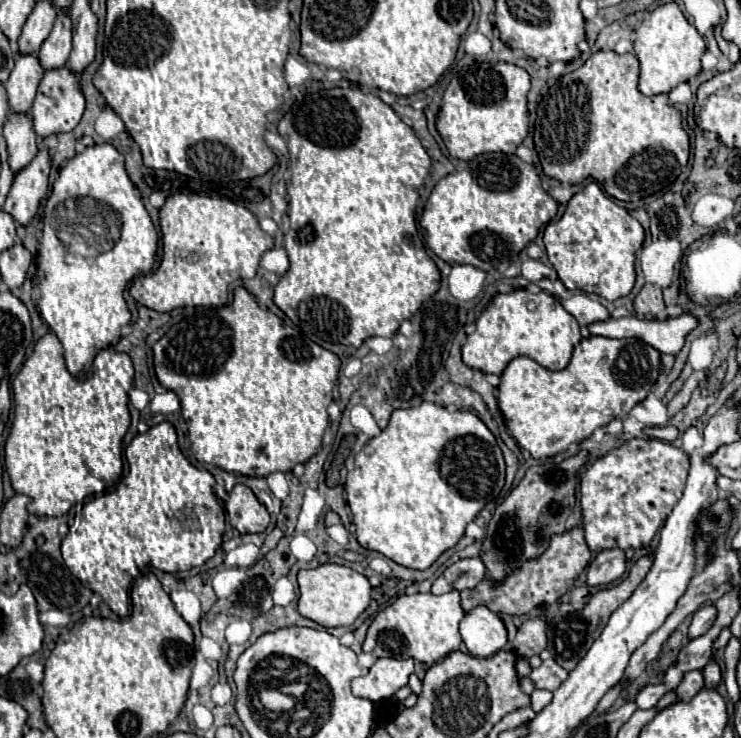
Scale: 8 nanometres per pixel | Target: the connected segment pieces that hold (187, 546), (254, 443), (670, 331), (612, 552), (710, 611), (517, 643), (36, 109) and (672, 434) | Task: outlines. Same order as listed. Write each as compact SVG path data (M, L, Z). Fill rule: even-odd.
M168 421L154 425L144 435L136 435L126 447L126 461L128 475L122 477L116 490L103 492L84 503L81 515L80 511L74 515L68 535L62 539L62 557L72 575L78 577L84 587L98 593L120 618L130 613L129 593L138 567L136 557L146 559L146 565L166 573L188 571L214 557L224 533L224 509L212 491L214 477L186 461L178 449L176 431Z
M236 287L234 301L230 305L224 305L220 309L196 309L196 313L192 317L182 319L180 323L172 325L166 331L166 335L152 347L152 351L154 351L154 371L156 371L156 377L158 377L160 385L164 389L174 391L180 399L182 417L188 425L188 439L192 443L190 451L200 463L216 465L216 467L220 467L224 471L230 471L230 473L266 477L274 471L292 471L292 467L296 463L306 463L318 451L318 447L322 445L322 435L328 427L326 407L332 403L332 389L334 389L334 381L338 379L340 359L334 353L322 349L314 341L310 341L308 337L304 337L290 321L284 321L284 319L280 319L278 315L274 315L266 309L260 309L256 299L244 287Z
M688 313L680 317L668 317L664 321L656 319L636 319L636 315L620 317L620 319L606 319L600 323L590 325L592 335L602 335L602 337L636 337L658 349L660 353L670 353L676 355L682 345L686 335L696 327L696 319Z
M604 549L596 555L596 559L588 565L586 585L608 585L620 579L626 571L626 557L622 549Z
M714 605L698 609L698 611L694 613L694 617L692 617L690 627L688 627L688 637L690 637L690 639L694 639L694 637L704 635L704 633L710 629L710 625L712 625L714 617L716 617L716 607L714 607Z
M542 615L526 621L514 639L514 651L520 657L538 655L546 647L546 621Z
M62 65L62 69L48 69L38 85L38 93L32 105L32 121L34 131L40 137L48 137L50 133L72 131L84 113L84 95L80 89L78 75L70 69L70 65Z
M666 425L666 427L652 427L652 437L654 439L662 439L662 441L676 441L678 439L678 429L674 425Z

